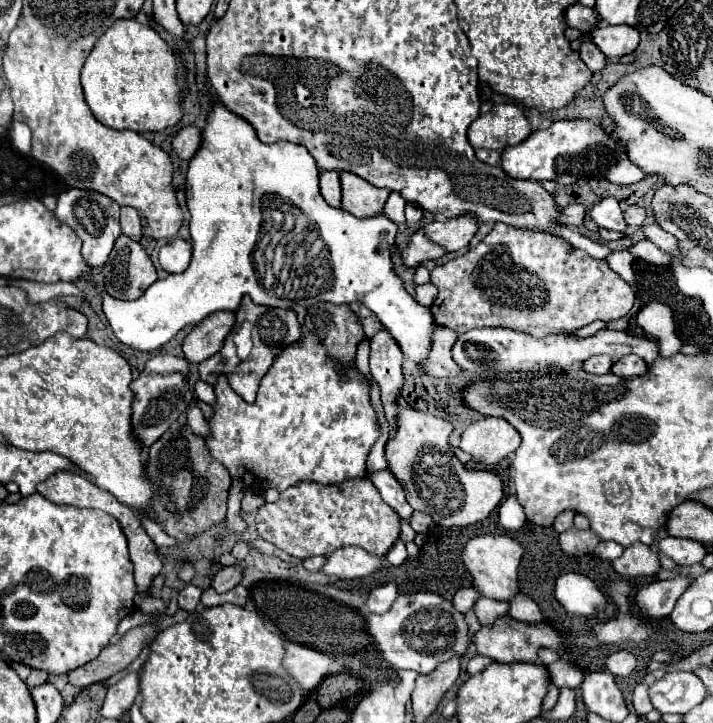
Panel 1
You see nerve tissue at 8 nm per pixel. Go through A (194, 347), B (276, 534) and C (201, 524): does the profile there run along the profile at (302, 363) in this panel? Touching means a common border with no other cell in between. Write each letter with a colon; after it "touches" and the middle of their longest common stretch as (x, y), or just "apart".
A: apart
B: touches (323, 483)
C: touches (216, 459)

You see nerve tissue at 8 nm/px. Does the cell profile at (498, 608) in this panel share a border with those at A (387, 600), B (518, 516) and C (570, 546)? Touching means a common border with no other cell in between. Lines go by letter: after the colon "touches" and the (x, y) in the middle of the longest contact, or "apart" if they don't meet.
A: apart
B: apart
C: apart

